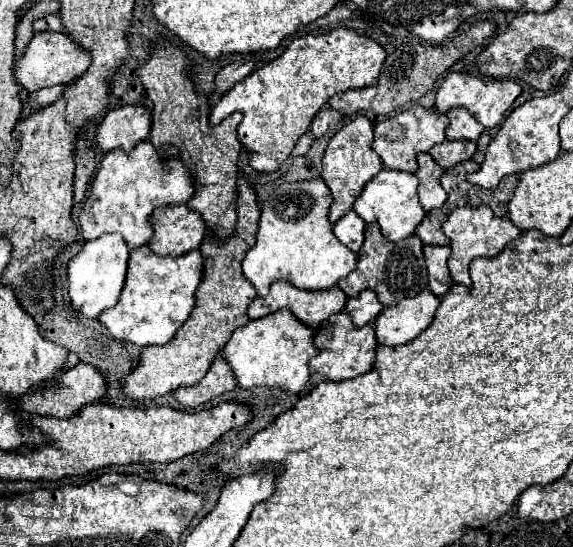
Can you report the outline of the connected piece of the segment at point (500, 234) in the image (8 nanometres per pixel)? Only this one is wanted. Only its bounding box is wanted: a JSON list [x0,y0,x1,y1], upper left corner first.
[442,206,522,286]

